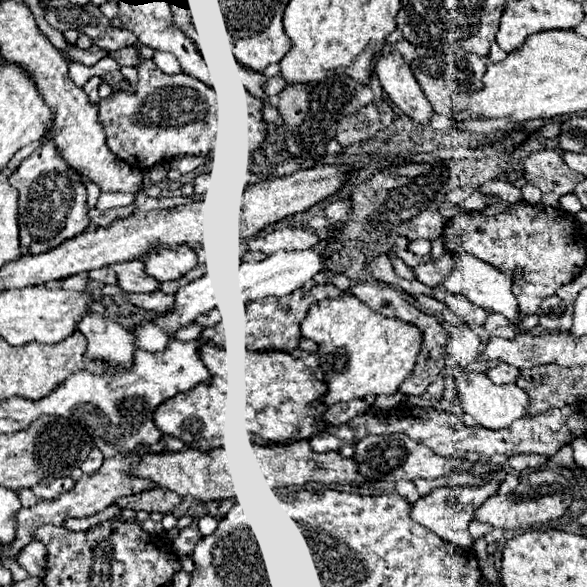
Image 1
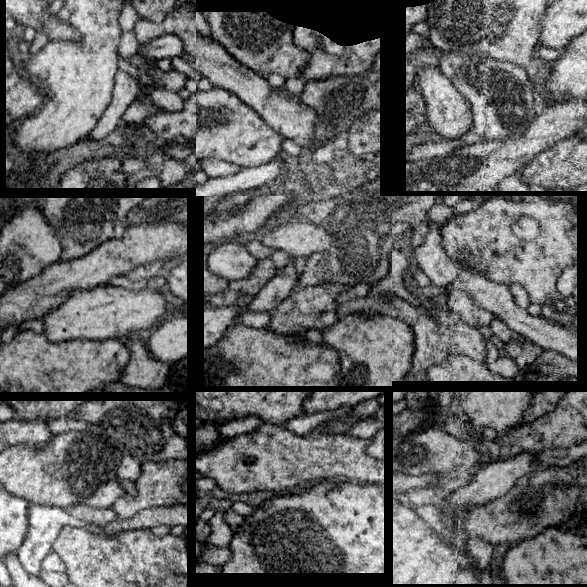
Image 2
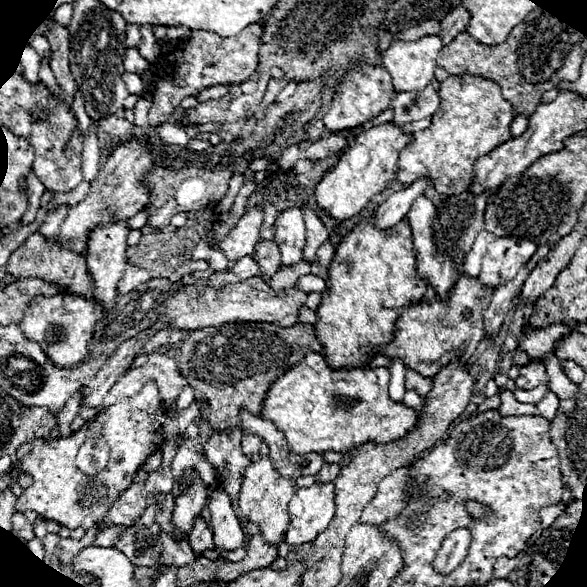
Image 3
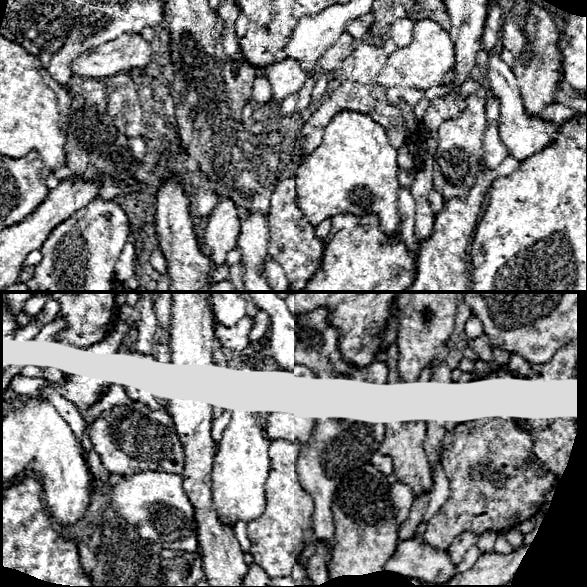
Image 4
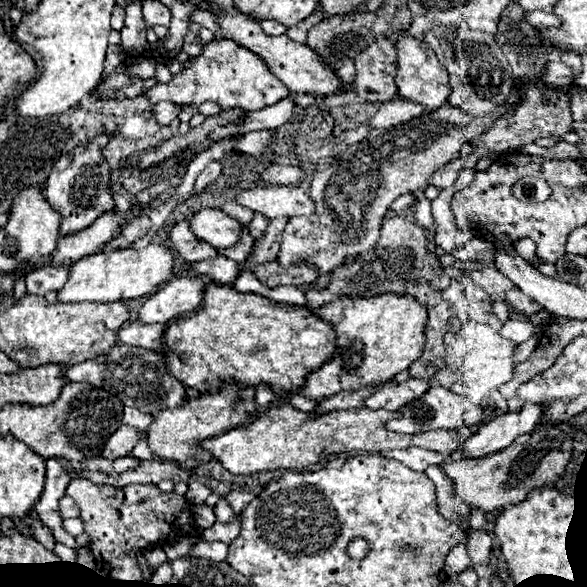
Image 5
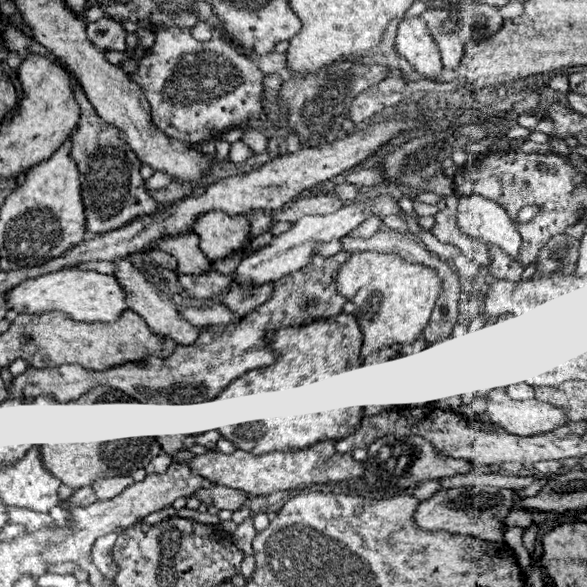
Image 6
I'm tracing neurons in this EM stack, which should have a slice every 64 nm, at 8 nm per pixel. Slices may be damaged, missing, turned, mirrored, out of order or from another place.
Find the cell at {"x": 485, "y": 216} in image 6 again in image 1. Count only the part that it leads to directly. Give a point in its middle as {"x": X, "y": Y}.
{"x": 482, "y": 284}

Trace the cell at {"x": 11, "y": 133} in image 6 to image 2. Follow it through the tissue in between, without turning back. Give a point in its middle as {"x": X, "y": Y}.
{"x": 78, "y": 74}

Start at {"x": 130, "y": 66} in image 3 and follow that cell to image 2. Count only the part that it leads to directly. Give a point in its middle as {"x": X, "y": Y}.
{"x": 167, "y": 47}

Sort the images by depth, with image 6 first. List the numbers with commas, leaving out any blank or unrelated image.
6, 1, 4, 2, 5, 3

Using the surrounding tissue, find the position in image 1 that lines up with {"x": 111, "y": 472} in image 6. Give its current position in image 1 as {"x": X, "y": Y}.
{"x": 47, "y": 471}

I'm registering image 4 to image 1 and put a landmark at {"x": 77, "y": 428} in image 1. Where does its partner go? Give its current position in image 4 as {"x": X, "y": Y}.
{"x": 347, "y": 472}

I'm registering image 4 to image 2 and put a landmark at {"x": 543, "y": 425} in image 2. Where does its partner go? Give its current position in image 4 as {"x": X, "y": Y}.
{"x": 457, "y": 20}

